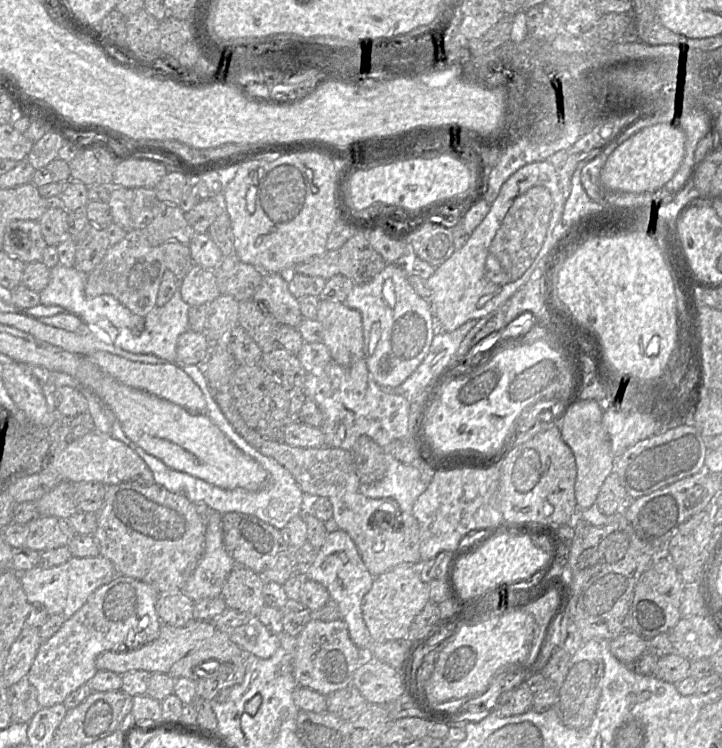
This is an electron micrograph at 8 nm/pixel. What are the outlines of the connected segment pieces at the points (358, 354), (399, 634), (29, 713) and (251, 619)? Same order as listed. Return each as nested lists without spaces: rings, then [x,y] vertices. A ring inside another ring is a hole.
[[[320,301],[316,319],[322,325],[323,343],[332,361],[347,367],[364,359],[364,335],[359,311],[341,302]]]
[[[401,564],[374,577],[370,591],[362,600],[362,614],[373,642],[385,643],[407,637],[414,618],[429,602],[429,585],[419,576],[417,567]]]
[[[27,677],[8,687],[7,695],[12,723],[28,723],[41,708]]]
[[[227,608],[211,622],[235,642],[245,654],[270,658],[279,646],[278,634],[267,629],[257,616]]]

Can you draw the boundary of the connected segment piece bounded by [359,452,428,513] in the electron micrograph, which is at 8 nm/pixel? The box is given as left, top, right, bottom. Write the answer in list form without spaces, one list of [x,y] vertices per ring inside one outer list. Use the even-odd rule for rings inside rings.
[[[386,454],[386,473],[382,480],[372,484],[360,483],[359,491],[368,498],[391,498],[402,511],[412,513],[417,498],[427,489],[417,466],[407,465]]]

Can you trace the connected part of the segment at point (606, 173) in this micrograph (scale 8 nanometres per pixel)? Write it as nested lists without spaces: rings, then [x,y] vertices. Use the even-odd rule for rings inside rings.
[[[656,124],[621,143],[600,171],[602,185],[611,191],[651,192],[660,189],[675,175],[684,159],[684,136],[676,125]]]

